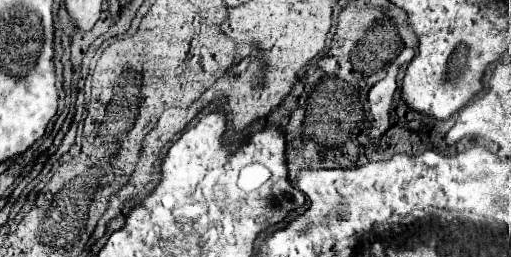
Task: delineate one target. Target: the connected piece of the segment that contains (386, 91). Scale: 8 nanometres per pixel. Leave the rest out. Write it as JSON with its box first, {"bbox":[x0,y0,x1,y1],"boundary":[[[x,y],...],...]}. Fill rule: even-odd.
{"bbox":[368,49,412,137],"boundary":[[[404,49],[394,63],[388,69],[388,75],[384,79],[380,79],[368,93],[368,103],[370,103],[370,111],[374,117],[374,127],[370,129],[370,137],[380,137],[388,127],[390,127],[390,109],[392,109],[392,101],[394,101],[394,93],[396,93],[396,75],[400,65],[408,63],[412,59],[412,49]]]}

